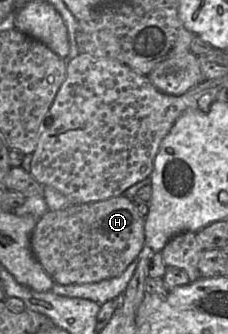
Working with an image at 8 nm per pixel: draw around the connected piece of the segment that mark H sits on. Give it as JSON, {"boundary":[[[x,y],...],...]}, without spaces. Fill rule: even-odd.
{"boundary":[[[124,195],[118,197],[111,197],[103,201],[89,202],[77,205],[70,205],[60,210],[48,210],[37,222],[33,233],[31,235],[31,248],[39,263],[42,265],[47,274],[60,285],[70,284],[86,284],[99,282],[106,279],[111,279],[120,276],[126,268],[136,260],[145,246],[145,217],[141,216],[135,209],[132,203],[132,199]]]}

